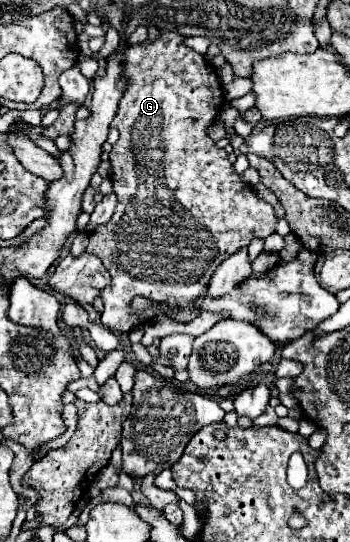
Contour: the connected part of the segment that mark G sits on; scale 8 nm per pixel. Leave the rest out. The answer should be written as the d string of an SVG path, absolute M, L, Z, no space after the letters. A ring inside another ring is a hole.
M160 31L160 37L156 41L144 41L140 45L132 45L126 49L126 73L130 77L128 89L120 101L118 113L112 121L112 127L116 127L120 131L120 139L114 143L112 151L110 151L110 165L112 165L112 185L114 185L114 193L118 195L118 205L114 211L114 217L110 217L110 221L98 229L94 229L94 233L90 233L90 245L88 245L88 253L96 255L106 271L110 273L110 285L106 285L106 289L102 289L100 297L104 301L104 313L100 315L100 321L104 327L108 327L114 333L130 333L134 329L134 325L138 325L134 311L130 309L130 301L134 297L146 297L148 301L156 301L158 305L162 305L162 313L154 313L150 309L150 313L146 313L146 319L152 321L156 317L172 317L178 323L190 323L192 319L196 319L194 315L194 301L198 297L204 297L206 287L210 283L210 277L214 275L214 269L218 269L218 265L230 257L232 253L236 253L238 249L244 249L250 245L252 239L266 239L268 235L272 235L276 231L276 215L272 205L268 205L266 201L262 201L254 187L244 183L240 179L240 175L234 171L234 165L228 161L228 153L224 149L218 149L214 145L214 141L208 137L208 127L212 125L212 121L218 117L222 105L224 105L224 95L220 93L220 81L216 75L216 69L204 59L204 55L196 53L194 49L190 49L188 45L184 45L184 37L180 33L174 31Z

